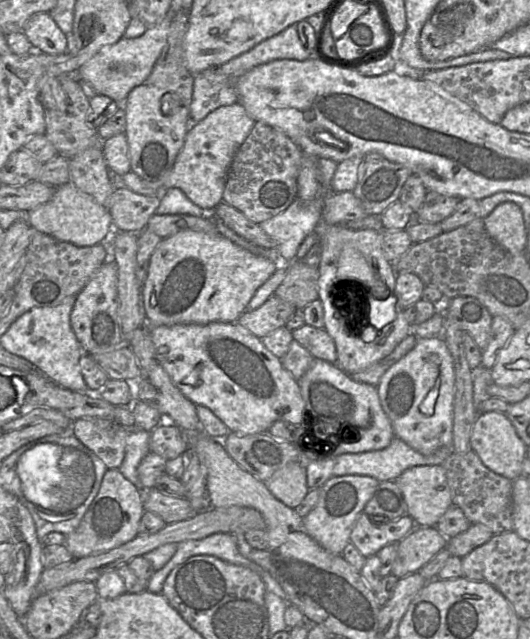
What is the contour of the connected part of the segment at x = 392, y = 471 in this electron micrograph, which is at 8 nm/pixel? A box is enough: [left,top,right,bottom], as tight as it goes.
[333,436,451,481]

